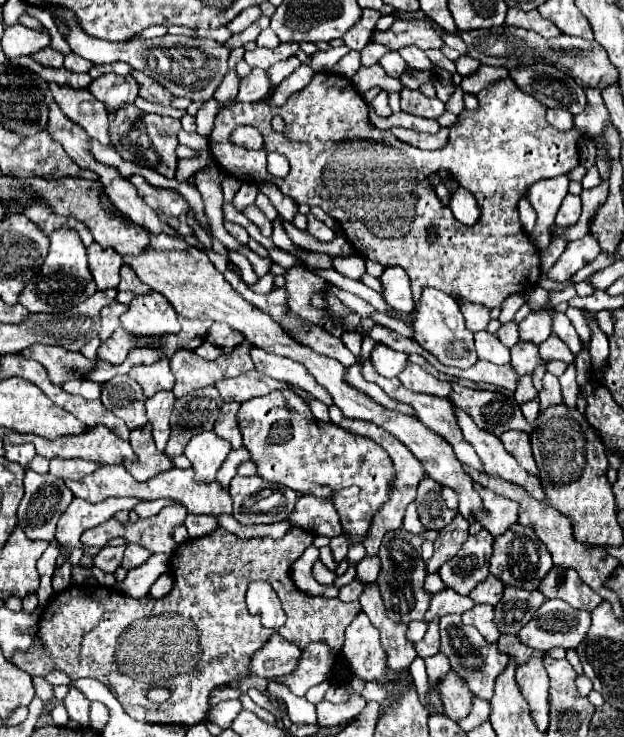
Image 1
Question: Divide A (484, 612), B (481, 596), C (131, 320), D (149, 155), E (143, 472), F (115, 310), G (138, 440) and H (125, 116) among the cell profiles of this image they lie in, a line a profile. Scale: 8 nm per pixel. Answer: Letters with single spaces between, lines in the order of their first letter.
A
B
C
D H
E G
F

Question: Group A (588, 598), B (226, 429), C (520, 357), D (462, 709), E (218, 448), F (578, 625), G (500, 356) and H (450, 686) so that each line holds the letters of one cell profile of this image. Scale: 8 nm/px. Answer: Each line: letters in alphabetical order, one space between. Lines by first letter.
A
B
C
D H
E
F
G

